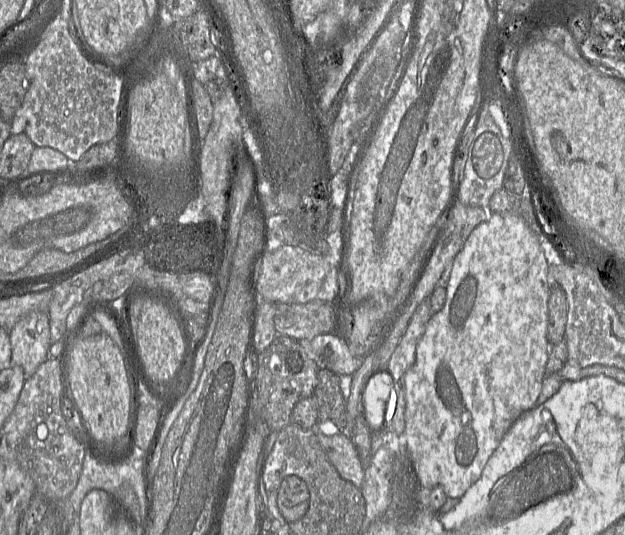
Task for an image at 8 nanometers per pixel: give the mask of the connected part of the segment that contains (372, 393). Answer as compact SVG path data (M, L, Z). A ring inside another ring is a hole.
M386 369L376 372L369 381L364 395L363 412L372 432L383 428L385 413L393 391L394 380Z

